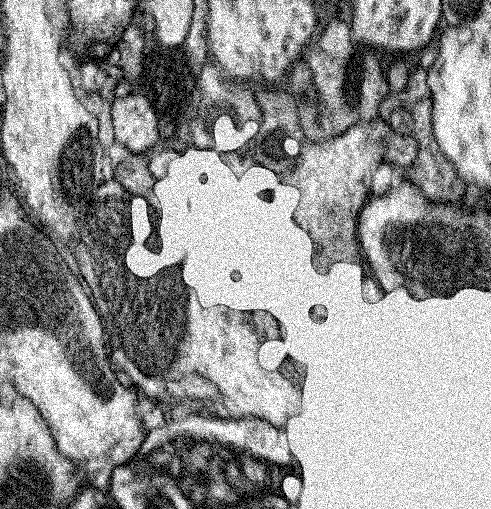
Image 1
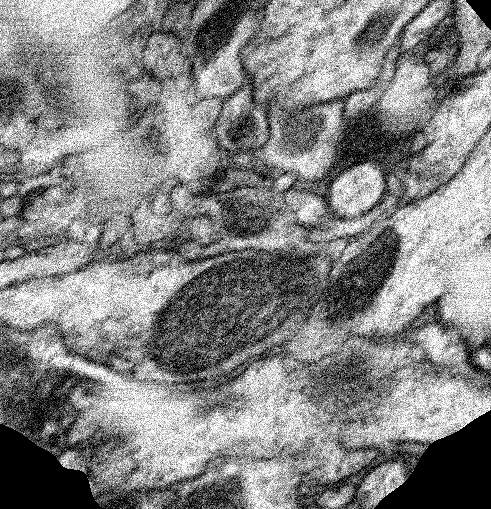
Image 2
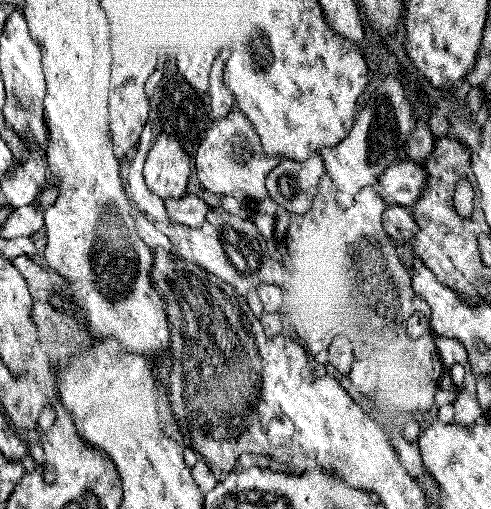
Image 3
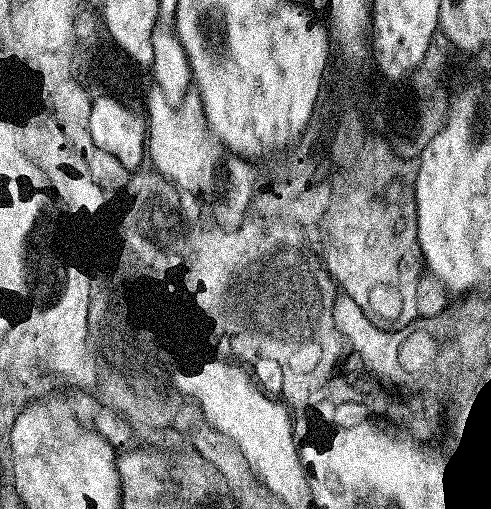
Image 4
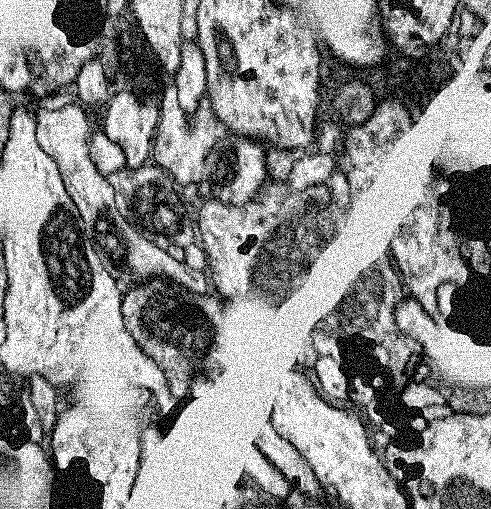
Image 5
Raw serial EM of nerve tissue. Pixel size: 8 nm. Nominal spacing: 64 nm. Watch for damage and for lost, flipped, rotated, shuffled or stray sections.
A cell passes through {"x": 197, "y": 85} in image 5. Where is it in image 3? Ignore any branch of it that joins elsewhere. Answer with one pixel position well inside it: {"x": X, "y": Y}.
{"x": 223, "y": 101}

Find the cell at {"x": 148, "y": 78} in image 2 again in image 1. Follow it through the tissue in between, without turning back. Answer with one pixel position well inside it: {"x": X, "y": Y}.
{"x": 388, "y": 176}

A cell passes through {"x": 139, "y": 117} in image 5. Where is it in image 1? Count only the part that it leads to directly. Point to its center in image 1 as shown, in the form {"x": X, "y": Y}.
{"x": 136, "y": 125}

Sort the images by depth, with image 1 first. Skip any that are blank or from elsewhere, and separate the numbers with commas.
1, 2, 3, 4, 5

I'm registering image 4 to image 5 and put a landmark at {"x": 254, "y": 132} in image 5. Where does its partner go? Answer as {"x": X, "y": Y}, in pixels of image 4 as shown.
{"x": 244, "y": 152}

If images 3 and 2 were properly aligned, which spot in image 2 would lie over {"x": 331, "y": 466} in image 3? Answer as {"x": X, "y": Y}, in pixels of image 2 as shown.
{"x": 51, "y": 331}

